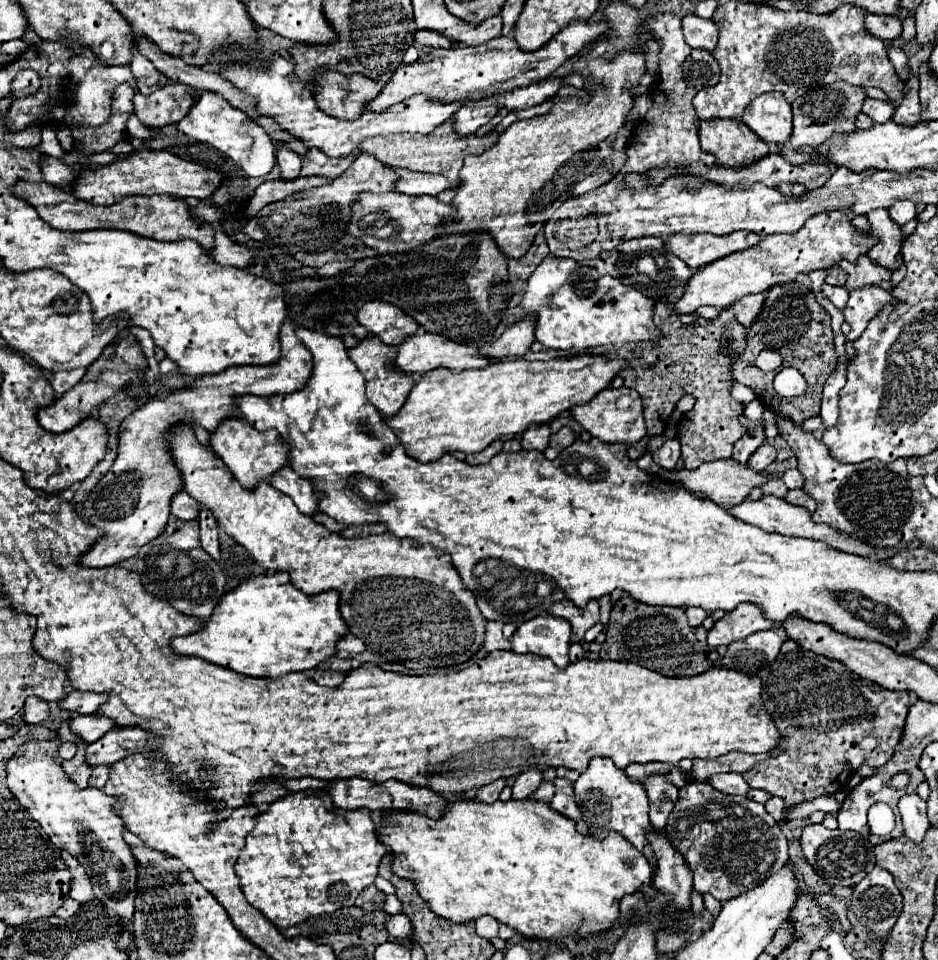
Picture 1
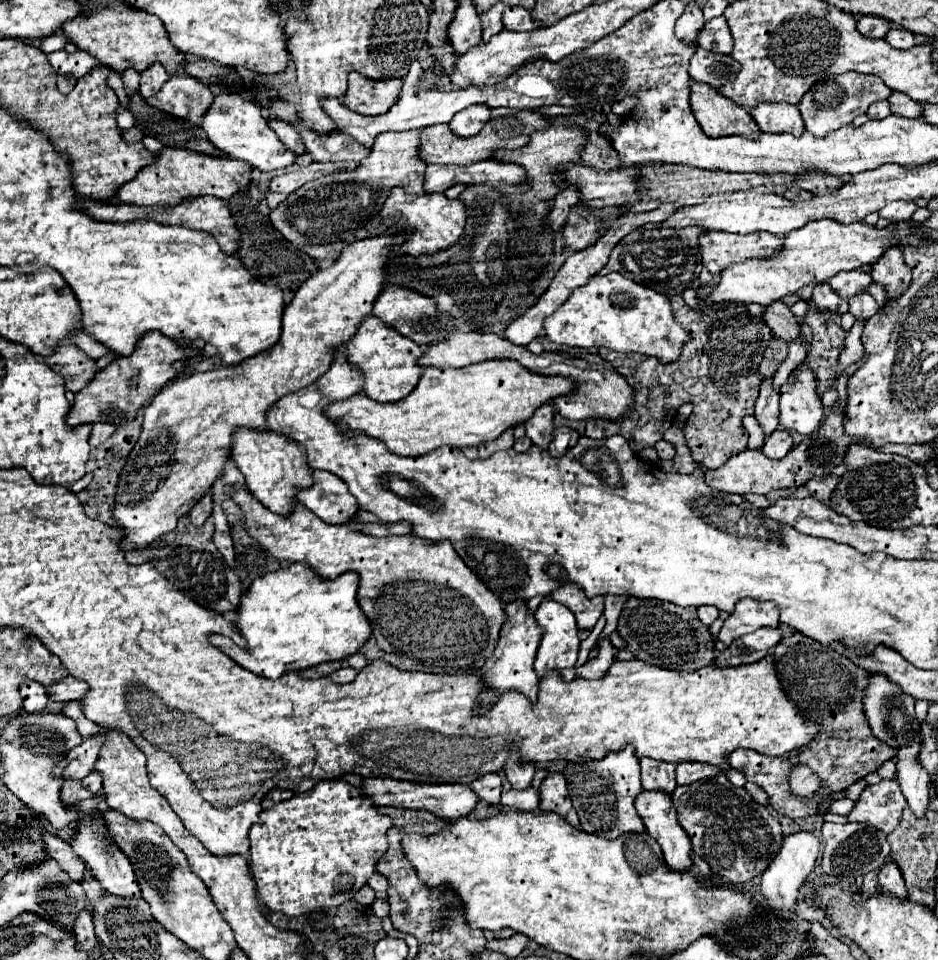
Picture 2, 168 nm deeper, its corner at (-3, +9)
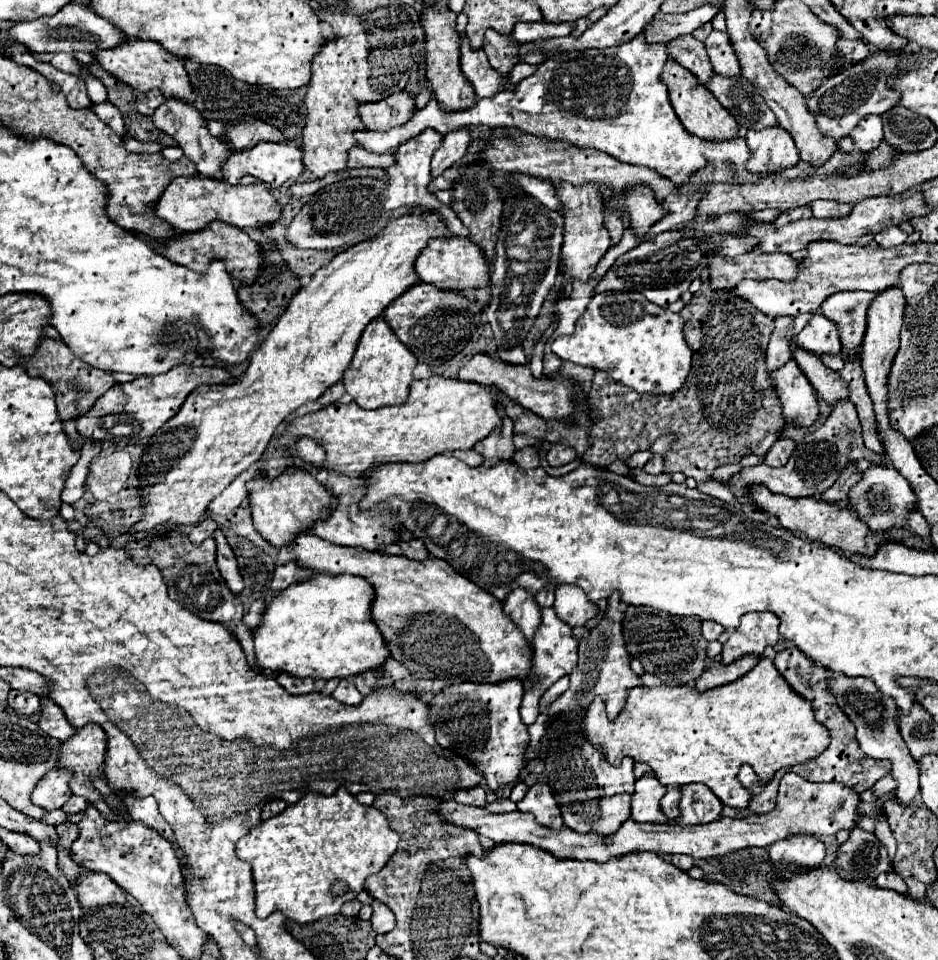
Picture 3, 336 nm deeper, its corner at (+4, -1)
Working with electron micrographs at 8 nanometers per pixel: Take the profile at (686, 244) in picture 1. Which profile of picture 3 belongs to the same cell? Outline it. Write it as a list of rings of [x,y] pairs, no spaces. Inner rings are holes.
[[[748,251],[738,257],[714,255],[710,261],[710,289],[734,289],[742,279],[780,279],[796,277],[796,261],[784,253]]]

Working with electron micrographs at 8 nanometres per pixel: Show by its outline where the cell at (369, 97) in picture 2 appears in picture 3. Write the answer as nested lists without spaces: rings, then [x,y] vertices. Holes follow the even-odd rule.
[[[394,93],[376,103],[360,103],[358,111],[362,123],[370,131],[388,131],[396,125],[402,125],[408,119],[408,113],[414,109],[414,99],[410,93]]]

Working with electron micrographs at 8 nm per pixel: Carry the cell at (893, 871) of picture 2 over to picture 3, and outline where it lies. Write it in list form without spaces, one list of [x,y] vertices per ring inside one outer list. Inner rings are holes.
[[[890,871],[890,873],[884,875],[884,885],[882,887],[888,887],[888,889],[900,893],[900,895],[906,895],[906,885],[904,885],[902,877],[898,873],[894,873],[894,871]]]

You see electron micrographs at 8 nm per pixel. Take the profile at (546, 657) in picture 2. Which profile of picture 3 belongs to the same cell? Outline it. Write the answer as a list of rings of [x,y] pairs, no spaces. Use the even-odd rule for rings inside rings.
[[[542,609],[542,623],[538,627],[536,641],[534,641],[532,649],[534,649],[534,657],[532,657],[532,679],[534,679],[534,683],[526,687],[526,693],[524,693],[524,699],[522,699],[522,707],[520,707],[520,715],[522,715],[522,721],[526,725],[536,721],[538,711],[540,711],[540,697],[542,697],[542,693],[552,683],[556,683],[560,677],[570,675],[572,669],[576,667],[576,661],[578,661],[578,641],[572,637],[570,625],[560,621],[552,609]]]

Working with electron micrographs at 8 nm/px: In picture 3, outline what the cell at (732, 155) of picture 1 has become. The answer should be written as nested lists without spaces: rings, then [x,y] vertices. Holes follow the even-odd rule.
[[[670,59],[662,77],[664,77],[664,83],[670,87],[668,89],[670,103],[688,133],[692,133],[700,139],[706,139],[706,141],[728,141],[728,139],[738,137],[740,129],[738,129],[736,119],[716,101],[716,97],[698,81],[696,75],[692,75],[688,69],[684,69],[682,65],[676,65],[676,61]]]

